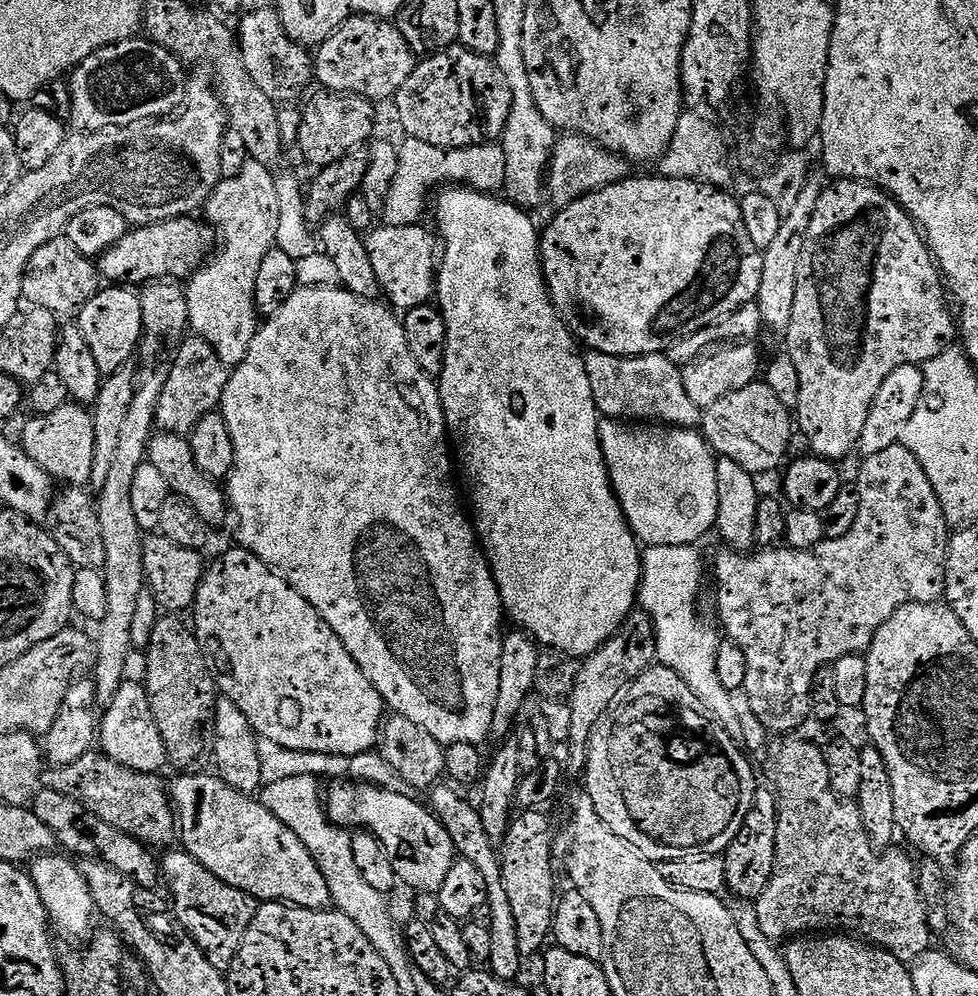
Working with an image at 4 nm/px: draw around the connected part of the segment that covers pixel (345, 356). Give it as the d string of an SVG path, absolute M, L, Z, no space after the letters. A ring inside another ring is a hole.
M333 286L333 288L297 287L296 292L290 294L290 298L284 300L278 311L273 316L267 317L257 327L254 342L250 342L250 350L246 350L246 358L237 368L231 369L224 396L220 399L219 411L224 413L226 426L230 426L230 442L234 442L234 466L230 470L226 481L226 499L231 511L234 513L234 520L236 516L236 532L240 535L239 547L254 553L267 568L272 569L277 576L282 577L295 592L302 594L302 598L306 598L306 602L310 602L310 606L314 606L314 610L320 612L320 617L327 622L330 630L334 630L334 634L338 634L338 638L344 649L350 654L350 658L354 658L354 662L358 662L362 674L366 674L366 678L370 678L370 682L376 687L378 694L382 694L385 705L395 715L404 716L410 722L414 722L415 725L426 730L427 734L432 734L443 746L449 744L483 745L483 740L492 736L494 702L498 702L498 678L496 676L498 675L498 662L502 658L502 642L505 637L505 633L500 632L500 616L502 620L500 591L496 585L496 579L492 577L492 568L488 564L488 557L484 555L483 551L478 550L478 537L469 517L466 515L465 509L463 512L462 509L456 508L456 492L452 489L454 460L450 455L448 423L444 421L444 407L440 401L440 389L437 381L425 374L418 366L418 362L414 362L414 354L410 354L410 350L405 348L404 325L398 319L397 313L389 310L383 303L374 300L363 300L339 286Z

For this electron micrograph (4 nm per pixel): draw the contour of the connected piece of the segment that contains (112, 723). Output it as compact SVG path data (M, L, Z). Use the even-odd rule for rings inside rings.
M124 681L103 711L98 720L98 748L103 755L136 772L156 774L161 771L160 764L168 764L162 734L158 734L143 683Z

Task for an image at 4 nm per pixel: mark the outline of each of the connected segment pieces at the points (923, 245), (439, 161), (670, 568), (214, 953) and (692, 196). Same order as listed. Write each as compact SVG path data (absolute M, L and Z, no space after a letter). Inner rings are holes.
M837 179L825 187L816 212L812 215L810 230L806 234L806 246L802 250L802 262L798 274L798 294L794 296L794 318L786 333L786 339L788 339L786 354L794 362L794 366L798 366L798 374L802 378L798 428L799 431L800 428L804 431L805 438L812 443L811 451L815 455L831 460L837 453L847 457L848 445L859 445L862 426L866 426L872 399L878 394L878 390L882 390L882 382L886 382L886 378L890 378L890 374L894 374L898 366L907 364L923 366L927 360L932 360L946 349L953 347L955 340L952 339L957 339L958 336L958 320L953 309L952 312L948 309L947 299L949 300L946 295L946 284L932 255L932 250L928 247L928 241L924 239L916 221L894 197L889 196L884 189L877 188L875 184L869 184L863 180Z
M408 138L405 141L404 145L402 143L399 145L398 172L382 207L384 224L390 226L420 224L424 211L427 208L429 211L430 197L445 186L463 186L489 194L499 193L503 189L506 182L506 154L499 143L465 148L439 148L421 140Z
M687 544L686 546L648 546L642 552L642 567L640 570L640 595L638 604L643 611L654 622L656 627L656 658L663 667L674 670L674 674L678 674L678 678L682 678L682 682L686 682L686 686L690 686L690 690L702 702L702 706L706 706L706 710L710 710L710 714L714 714L714 718L718 722L722 722L722 726L728 733L732 735L733 740L743 741L744 724L740 721L740 712L736 709L733 693L726 690L726 686L722 686L722 682L718 678L718 650L722 639L721 633L716 632L700 617L700 608L696 603L700 600L700 587L704 584L704 560L700 557L699 547Z
M183 850L166 853L164 860L162 856L162 880L168 883L168 892L172 895L170 908L175 923L201 948L214 970L227 973L242 946L242 938L254 918L258 901L214 878L206 866L200 865Z
M653 174L653 176L636 176L626 180L620 180L617 184L611 184L605 188L600 188L596 192L586 194L582 198L576 200L572 204L567 204L559 209L560 212L552 221L548 224L548 229L543 229L540 238L540 261L544 267L544 281L548 287L548 292L552 296L552 305L555 306L560 312L560 317L564 319L568 324L568 329L576 337L577 341L585 349L594 352L605 352L611 356L654 356L657 354L667 353L667 348L675 346L679 340L684 340L687 336L696 336L703 328L708 328L711 324L716 324L719 320L735 317L740 308L744 304L751 304L760 295L760 287L762 286L762 262L764 257L762 250L758 246L754 246L753 240L750 238L749 232L746 231L746 222L742 222L742 210L740 209L740 200L737 197L727 196L729 193L722 188L713 188L710 184L702 184L698 180L671 180L668 176L662 176L659 174Z

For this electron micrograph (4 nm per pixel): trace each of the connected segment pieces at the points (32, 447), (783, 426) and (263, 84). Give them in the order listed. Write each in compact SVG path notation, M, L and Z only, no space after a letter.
M69 402L58 406L54 414L33 415L31 419L32 421L24 428L24 440L22 439L24 453L34 462L38 462L38 466L42 466L42 470L46 470L46 474L50 474L53 481L60 483L61 480L61 485L64 486L87 485L91 481L94 468L94 422L91 411L75 402Z
M753 382L742 386L742 390L734 390L734 394L718 398L718 402L714 402L714 406L710 406L703 413L702 428L713 449L720 450L724 444L724 435L733 432L734 435L741 436L746 443L753 444L760 452L784 456L792 444L794 416L789 408L782 406L778 394L774 394L774 390L770 390L766 382Z
M256 8L238 27L238 43L248 66L250 78L254 78L268 97L276 101L277 105L288 106L296 100L308 88L308 83L314 80L314 56L305 45L299 44L288 36L283 21L280 20L280 12L272 8Z

